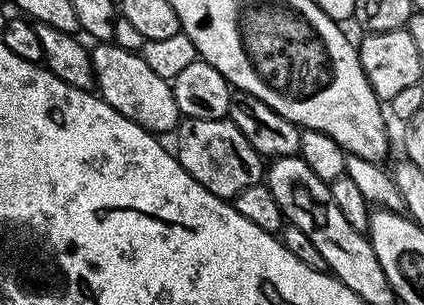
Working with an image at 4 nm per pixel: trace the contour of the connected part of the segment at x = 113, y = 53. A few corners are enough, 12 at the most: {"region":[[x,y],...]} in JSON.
{"region":[[101,41],[96,90],[145,131],[172,132],[182,113],[170,80],[140,53]]}

